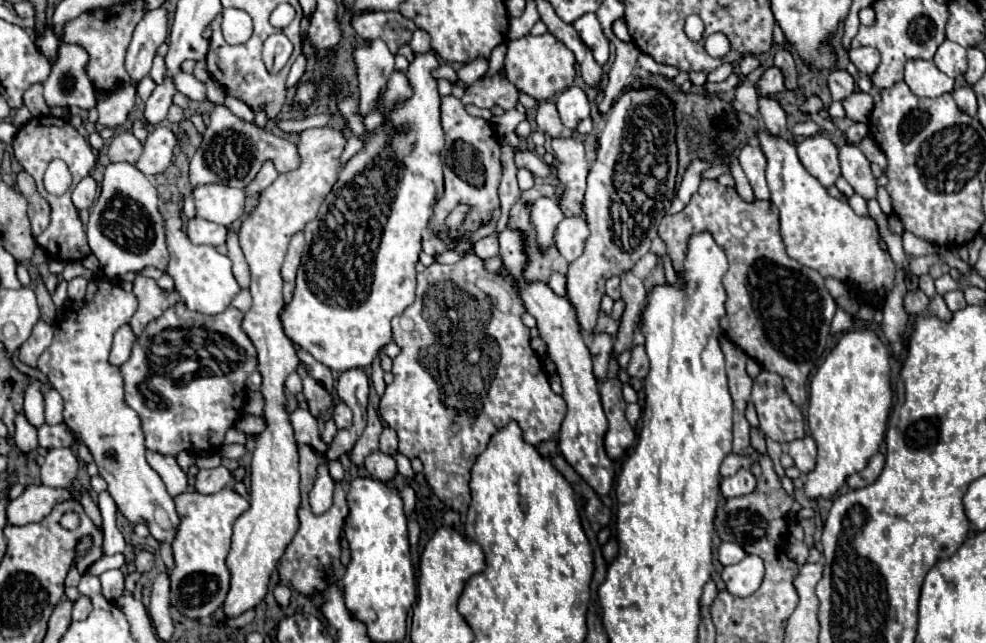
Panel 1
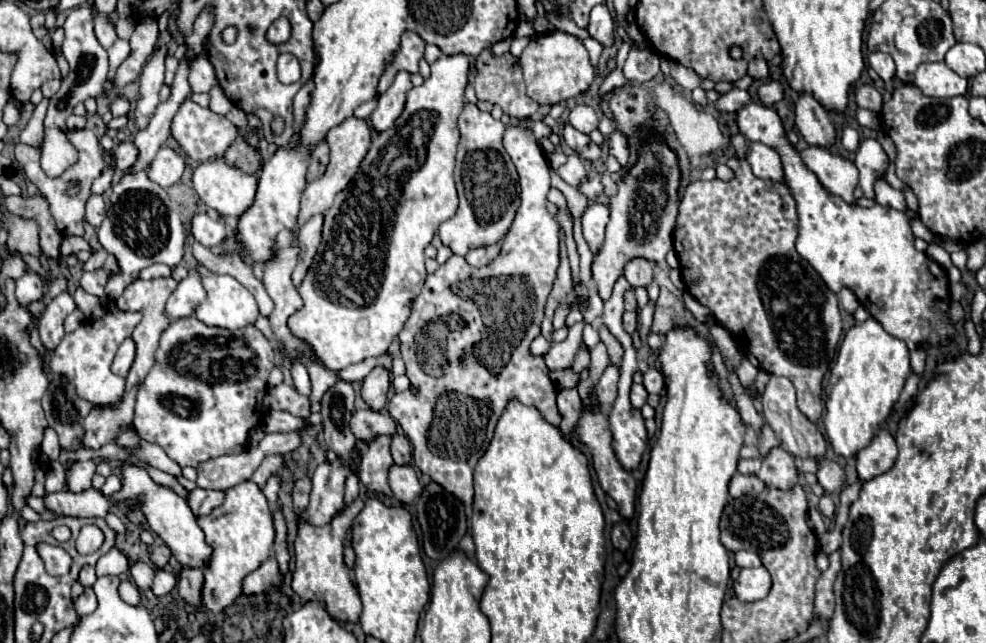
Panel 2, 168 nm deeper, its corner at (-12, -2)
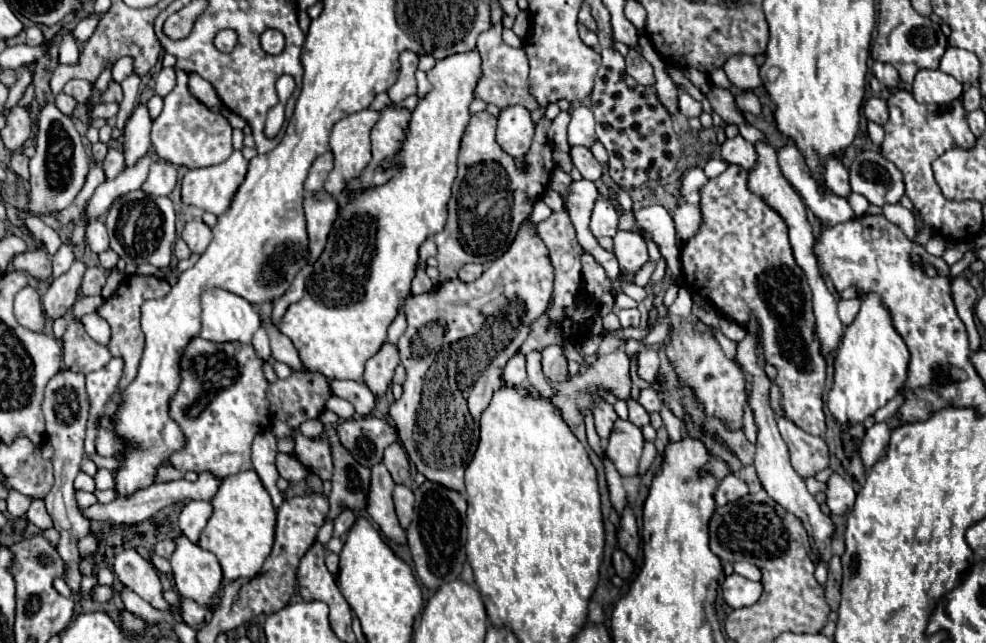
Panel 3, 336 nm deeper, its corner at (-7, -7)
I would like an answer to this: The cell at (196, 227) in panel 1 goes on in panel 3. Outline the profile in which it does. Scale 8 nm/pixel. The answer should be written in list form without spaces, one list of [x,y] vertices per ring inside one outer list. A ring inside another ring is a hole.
[[[198,217],[186,223],[182,231],[182,239],[188,243],[192,253],[204,253],[212,241],[212,229]]]

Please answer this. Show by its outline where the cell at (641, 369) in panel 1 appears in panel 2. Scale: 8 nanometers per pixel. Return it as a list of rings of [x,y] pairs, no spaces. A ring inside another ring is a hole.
[[[649,368],[643,374],[643,386],[647,388],[649,394],[659,394],[663,390],[663,376],[661,376],[661,372],[655,370],[655,368]]]

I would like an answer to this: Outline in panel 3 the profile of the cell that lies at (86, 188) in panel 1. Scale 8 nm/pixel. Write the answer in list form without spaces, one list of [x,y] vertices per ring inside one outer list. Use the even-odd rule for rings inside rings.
[[[92,219],[86,227],[86,243],[90,245],[90,249],[94,253],[100,253],[104,249],[108,249],[108,235],[106,235],[106,227],[102,223],[102,219]]]

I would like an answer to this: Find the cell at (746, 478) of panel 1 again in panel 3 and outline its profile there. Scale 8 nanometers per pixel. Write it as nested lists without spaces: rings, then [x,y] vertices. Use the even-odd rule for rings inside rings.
[[[730,473],[726,479],[720,481],[720,485],[716,489],[716,505],[732,503],[744,495],[748,495],[748,485]]]

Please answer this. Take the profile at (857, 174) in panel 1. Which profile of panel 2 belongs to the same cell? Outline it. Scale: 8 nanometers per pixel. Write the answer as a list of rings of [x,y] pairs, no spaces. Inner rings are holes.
[[[877,180],[877,184],[875,184],[875,200],[881,206],[889,206],[889,208],[895,208],[899,212],[907,212],[907,202],[905,202],[903,192],[891,188],[885,180]]]

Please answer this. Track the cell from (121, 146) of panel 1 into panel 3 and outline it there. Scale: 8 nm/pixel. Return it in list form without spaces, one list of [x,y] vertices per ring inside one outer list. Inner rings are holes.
[[[110,149],[104,159],[104,173],[108,179],[114,179],[124,169],[124,153],[118,149]]]

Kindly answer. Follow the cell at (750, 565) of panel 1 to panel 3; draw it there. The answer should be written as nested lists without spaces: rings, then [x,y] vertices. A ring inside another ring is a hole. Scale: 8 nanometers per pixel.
[[[734,573],[734,575],[726,577],[726,581],[722,583],[722,595],[732,609],[750,607],[760,599],[762,583],[760,581],[750,581],[750,579]]]

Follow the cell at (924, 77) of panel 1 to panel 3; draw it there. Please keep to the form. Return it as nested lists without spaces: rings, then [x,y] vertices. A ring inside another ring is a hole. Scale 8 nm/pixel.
[[[922,69],[914,79],[912,95],[918,103],[950,103],[962,95],[962,85],[940,69]]]

